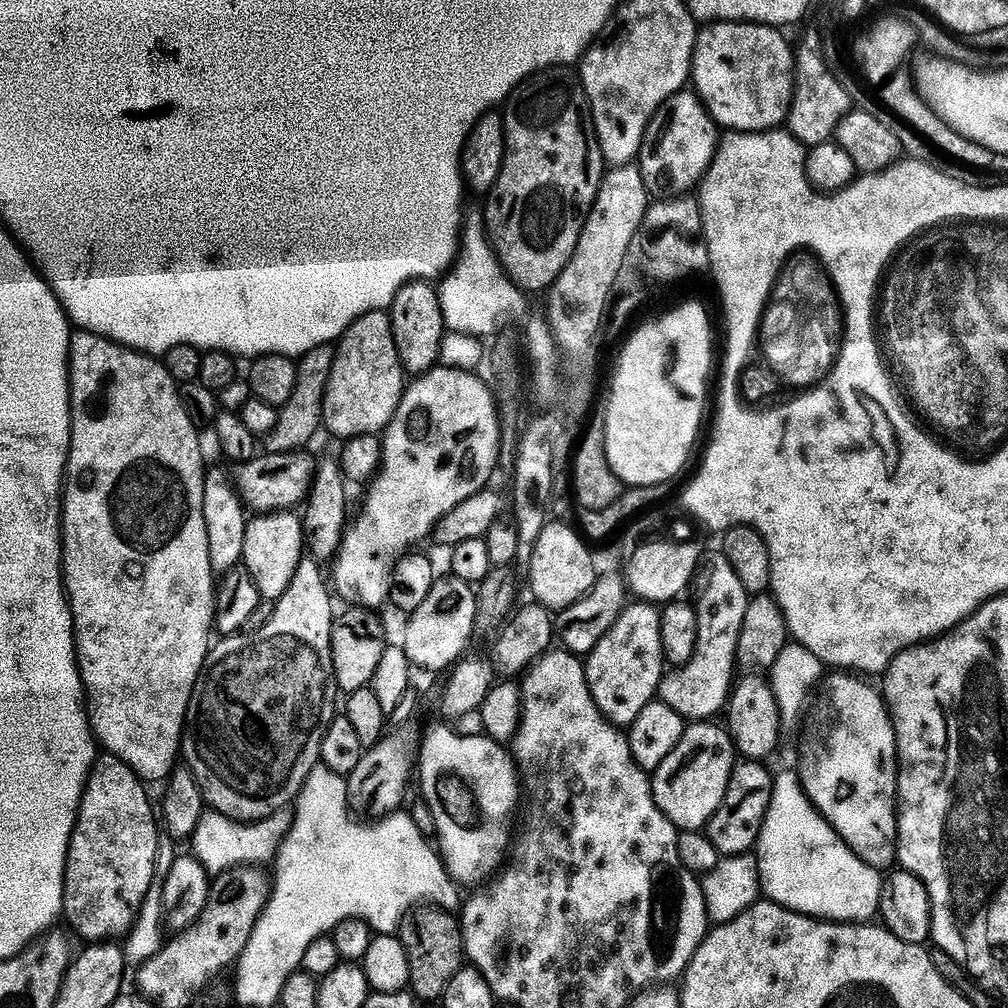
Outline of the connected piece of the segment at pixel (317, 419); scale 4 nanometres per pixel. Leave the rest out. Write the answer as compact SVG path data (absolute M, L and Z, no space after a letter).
M323 344L299 357L296 369L298 382L294 386L294 394L290 394L290 402L279 409L277 425L266 436L267 451L272 454L292 453L307 449L317 439L316 431L321 431L324 419L324 395L330 382L330 374L334 366L336 348L332 344Z

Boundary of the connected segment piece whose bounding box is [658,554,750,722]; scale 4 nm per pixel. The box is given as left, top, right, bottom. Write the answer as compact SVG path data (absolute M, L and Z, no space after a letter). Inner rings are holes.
M716 554L708 564L708 577L704 580L700 601L694 604L698 618L698 642L694 654L688 664L678 671L671 671L660 682L659 699L685 721L708 722L725 711L734 690L732 671L738 668L738 638L742 634L742 622L746 622L749 599L750 593L742 586L738 574L734 574L734 566L730 566L723 554Z

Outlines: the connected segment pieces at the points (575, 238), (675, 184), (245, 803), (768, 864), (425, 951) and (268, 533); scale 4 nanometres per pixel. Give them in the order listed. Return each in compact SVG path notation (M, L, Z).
M571 67L545 68L529 76L522 85L523 92L524 100L513 99L512 108L503 109L504 162L499 165L500 177L488 196L488 209L483 209L482 215L492 249L509 279L525 294L544 294L576 252L584 223L588 221L588 213L600 193L606 161L596 137L588 95L584 92L579 75Z
M685 90L675 92L665 104L657 110L656 117L650 122L650 126L644 135L644 141L640 147L638 157L638 167L642 174L646 186L650 190L656 188L669 188L669 193L684 194L687 188L695 189L700 181L708 174L708 168L712 164L712 159L716 156L718 147L718 125L713 120L708 109L695 91Z
M257 631L245 648L214 664L207 669L202 693L192 701L182 737L182 756L188 759L186 766L211 811L236 821L265 820L295 801L310 770L321 763L328 684L330 688L334 680L332 654L326 654L324 658L322 652L302 634L262 634Z
M795 771L775 777L772 801L754 849L763 895L791 912L829 922L868 922L879 913L882 875L812 805Z
M420 910L415 913L416 924L405 923L402 939L406 958L410 962L410 992L420 1000L443 1001L448 987L466 964L464 950L464 930L459 919L456 920L448 910Z
M277 510L253 515L248 521L242 564L252 576L261 601L275 602L286 594L290 582L294 582L300 560L306 554L306 528L296 514L292 510Z

